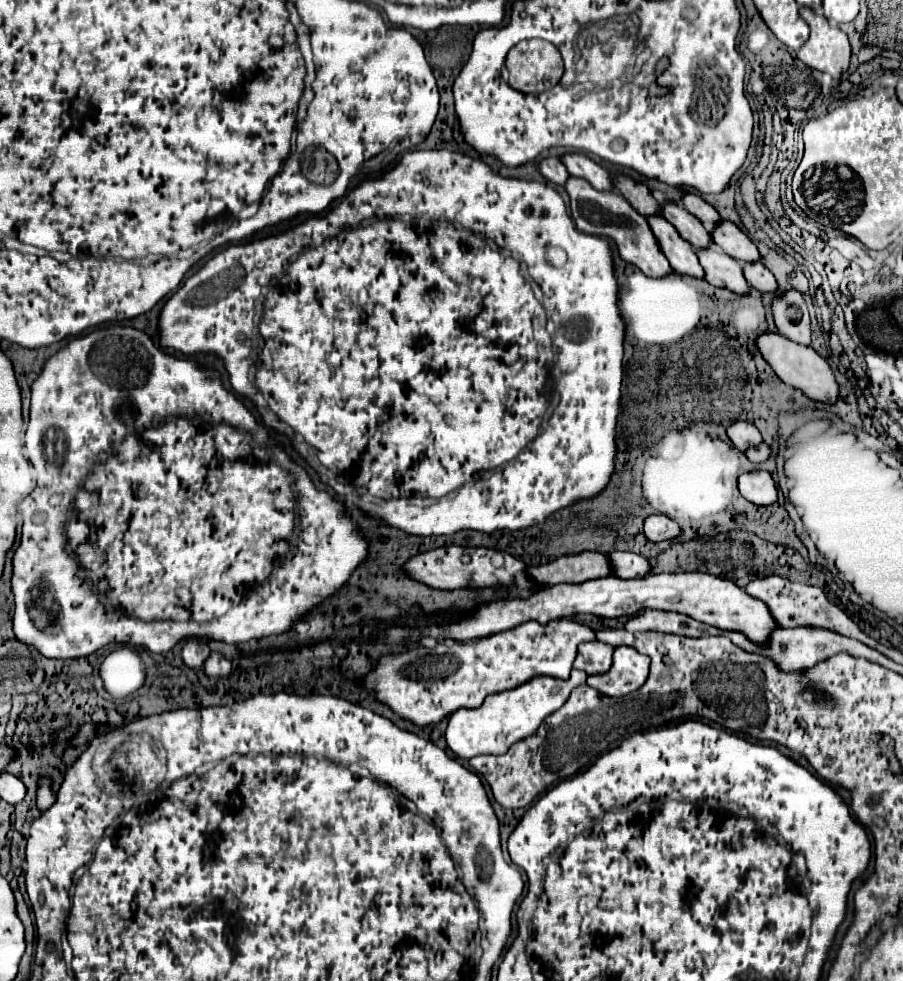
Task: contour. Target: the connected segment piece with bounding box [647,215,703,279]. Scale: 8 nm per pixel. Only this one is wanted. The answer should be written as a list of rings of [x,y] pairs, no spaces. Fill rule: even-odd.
[[[649,215],[647,223],[651,231],[655,233],[655,239],[663,251],[663,255],[669,259],[673,271],[691,275],[691,277],[703,277],[703,269],[699,265],[699,259],[695,257],[695,249],[679,237],[679,233],[673,229],[669,221],[665,221],[661,215]]]

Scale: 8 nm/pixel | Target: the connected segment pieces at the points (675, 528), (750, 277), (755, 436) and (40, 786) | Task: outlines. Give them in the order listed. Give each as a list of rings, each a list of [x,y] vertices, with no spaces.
[[[649,515],[645,519],[645,537],[649,541],[667,541],[677,537],[679,533],[679,525],[665,515]]]
[[[753,261],[753,263],[743,263],[741,265],[743,275],[747,279],[747,283],[751,287],[755,287],[757,291],[767,291],[767,293],[775,293],[777,289],[777,279],[773,277],[773,273],[769,269],[763,267],[763,263]]]
[[[735,421],[729,429],[727,429],[727,437],[733,441],[733,445],[739,449],[739,451],[745,451],[749,449],[751,445],[759,445],[763,439],[761,439],[761,433],[755,425],[747,423],[747,421]]]
[[[39,777],[37,781],[37,809],[47,811],[55,803],[55,793],[51,791],[51,777]]]

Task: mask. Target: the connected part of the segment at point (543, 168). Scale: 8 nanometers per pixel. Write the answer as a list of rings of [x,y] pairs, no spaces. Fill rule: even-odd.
[[[545,157],[545,159],[539,161],[537,167],[539,167],[539,171],[541,171],[541,175],[545,179],[549,179],[549,181],[553,181],[557,185],[563,185],[567,181],[567,177],[569,177],[569,173],[565,171],[565,165],[557,157]]]

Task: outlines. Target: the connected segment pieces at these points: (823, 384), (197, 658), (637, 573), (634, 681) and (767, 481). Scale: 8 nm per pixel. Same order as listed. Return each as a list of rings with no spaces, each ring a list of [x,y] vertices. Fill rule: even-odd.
[[[767,331],[767,333],[761,333],[757,337],[757,349],[759,353],[763,355],[763,359],[771,365],[771,369],[777,373],[777,377],[791,385],[791,387],[797,387],[801,389],[809,399],[815,399],[815,401],[825,401],[825,403],[835,403],[837,397],[839,397],[839,387],[835,383],[835,377],[833,377],[833,371],[831,367],[827,365],[827,361],[823,357],[819,357],[811,347],[807,345],[799,345],[779,333],[773,333],[773,331]]]
[[[189,639],[183,645],[183,661],[191,669],[201,669],[203,663],[205,663],[205,659],[207,659],[207,655],[209,655],[209,645],[203,643],[203,641]]]
[[[627,551],[609,553],[609,567],[611,567],[611,575],[621,579],[645,577],[651,571],[651,563],[647,557],[637,553],[627,553]]]
[[[615,647],[613,665],[601,675],[587,677],[587,685],[609,697],[621,697],[637,691],[649,675],[649,657],[633,647]]]
[[[749,471],[739,477],[741,495],[755,505],[771,505],[777,501],[777,487],[767,471]]]

